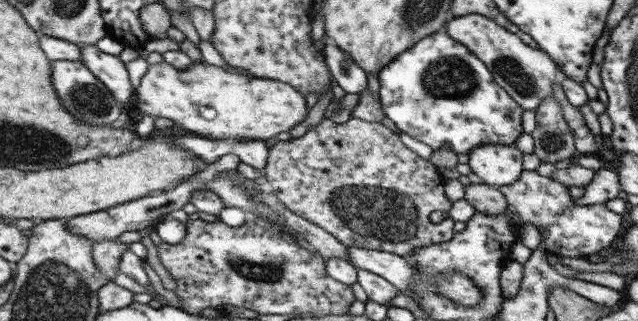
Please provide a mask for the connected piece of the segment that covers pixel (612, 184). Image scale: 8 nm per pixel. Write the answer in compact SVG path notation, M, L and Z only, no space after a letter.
M604 168L594 171L592 180L583 189L583 195L572 200L574 205L602 204L611 198L622 195L617 174Z

